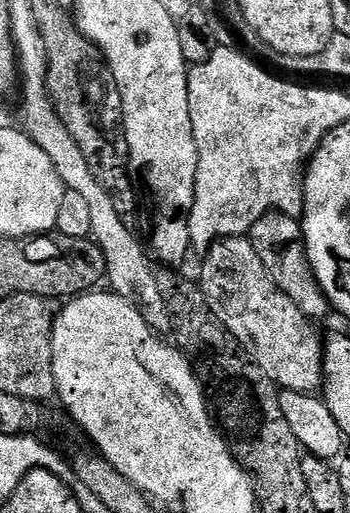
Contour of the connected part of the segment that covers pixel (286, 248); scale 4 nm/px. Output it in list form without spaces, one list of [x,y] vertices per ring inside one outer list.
[[[265,213],[251,227],[248,239],[260,255],[260,263],[264,263],[264,271],[272,275],[276,287],[300,307],[300,311],[311,321],[321,322],[321,317],[326,317],[332,313],[332,306],[329,299],[326,298],[325,291],[318,286],[318,280],[314,274],[314,268],[310,266],[310,260],[306,254],[306,237],[302,233],[302,222],[299,218],[289,217],[287,213]]]

